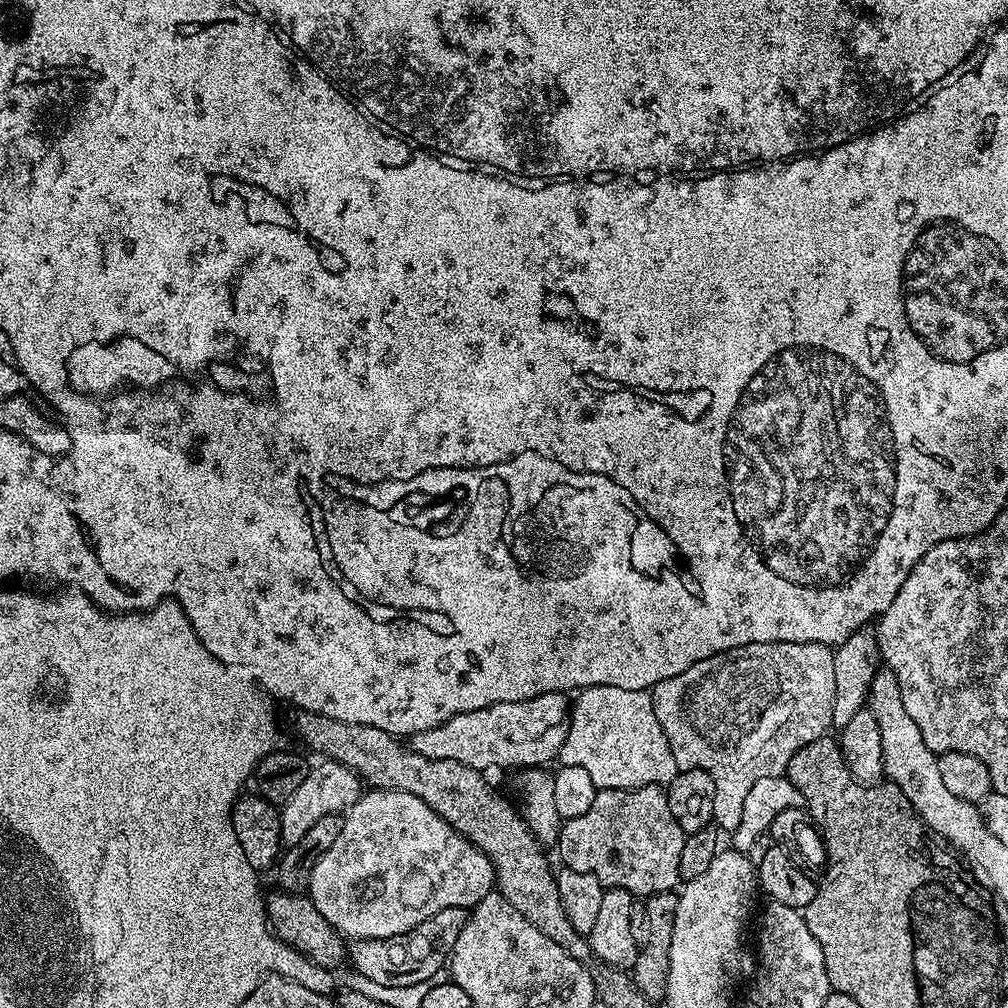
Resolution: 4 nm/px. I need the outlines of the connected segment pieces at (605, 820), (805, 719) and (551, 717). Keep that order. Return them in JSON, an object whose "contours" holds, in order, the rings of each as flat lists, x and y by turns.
{"contours":[[[661,785,602,788,597,791,594,803,586,814,563,821,558,841,559,863,570,870,582,870,582,874,594,874,605,889,621,888,631,892,633,897,647,898,659,892,673,891,681,883,678,862,682,858,685,835,674,814,670,814,668,793]],[[766,642,747,644,694,662,690,670,674,674,650,689,654,714,662,722,670,754,680,770,701,768,714,778,712,819,721,833,730,834,742,822,742,805,758,778,787,773,790,758,818,738,829,735,834,718,834,651,822,642]],[[547,692,546,694,538,694,534,698,526,698,518,702,498,702,490,706,482,706,478,710,470,710,462,714,454,714,454,718,450,718,446,722,442,722,438,726,434,726,428,730,415,732,410,737,410,747,418,754,422,754,426,758,446,758,450,762,462,762,462,766,470,766,481,770,489,770,488,768,500,768,503,764,520,764,524,768,535,768,537,766,551,765,551,760,555,761,560,755,560,747,562,742,568,740,568,718,570,715,570,700,569,697,562,692]]]}

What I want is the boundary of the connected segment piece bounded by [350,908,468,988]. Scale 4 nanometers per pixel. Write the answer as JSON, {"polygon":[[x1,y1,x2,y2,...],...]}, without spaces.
{"polygon":[[463,908,438,910,426,922,414,926,406,934,391,936,385,940,357,940,350,948,350,964,356,967,360,976,365,976,380,988,412,988,415,984,427,985,441,971,445,971,449,956,454,950,454,942,462,926,468,920,468,912]]}

